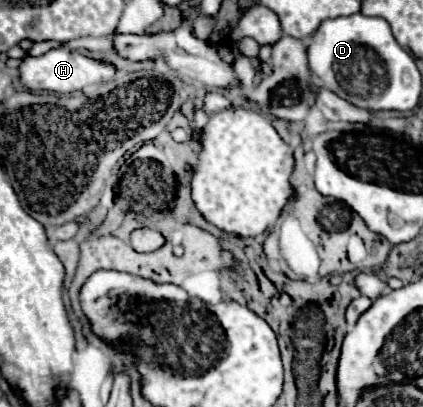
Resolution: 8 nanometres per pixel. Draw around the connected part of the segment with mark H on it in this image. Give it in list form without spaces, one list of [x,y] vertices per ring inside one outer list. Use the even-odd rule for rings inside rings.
[[[56,48],[50,50],[38,58],[28,56],[22,64],[20,64],[20,80],[28,90],[52,90],[52,92],[74,92],[80,90],[84,86],[92,86],[104,80],[112,80],[116,74],[116,66],[102,62],[102,60],[94,60],[88,56],[82,56],[76,50],[66,50],[66,48]]]

